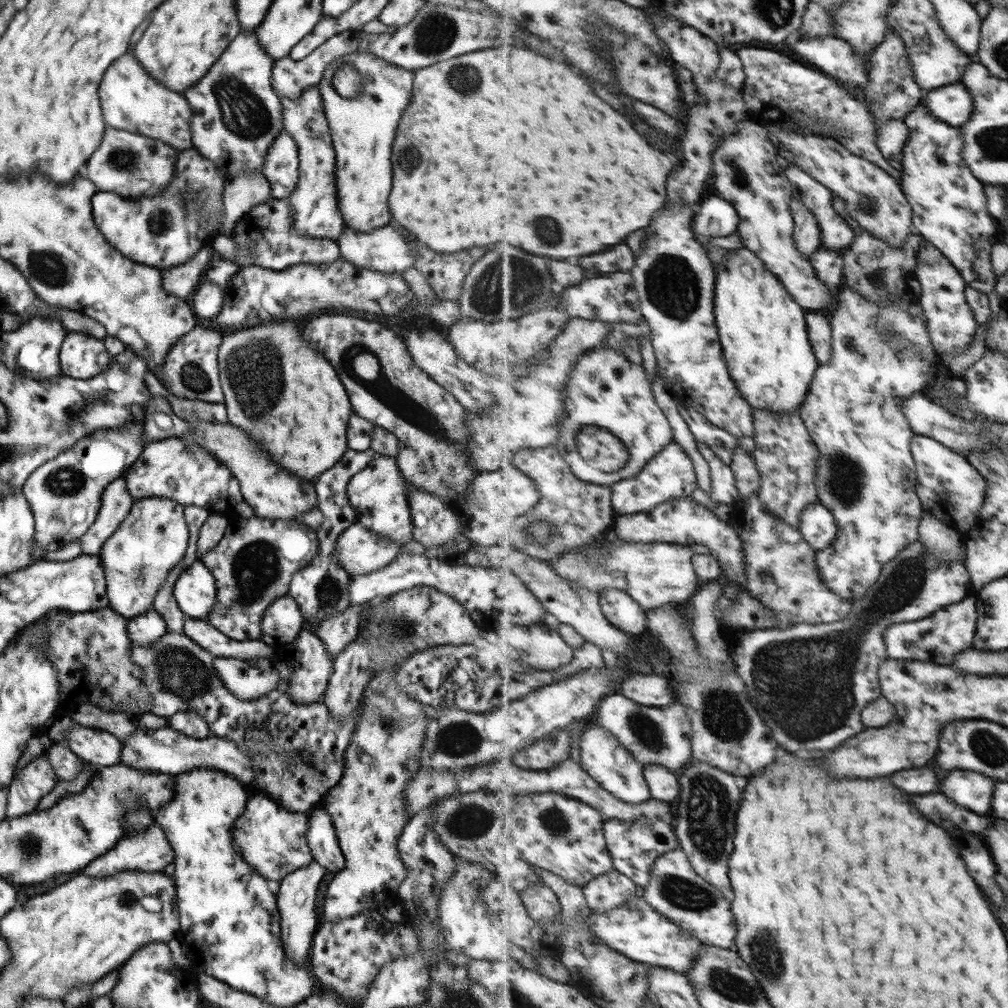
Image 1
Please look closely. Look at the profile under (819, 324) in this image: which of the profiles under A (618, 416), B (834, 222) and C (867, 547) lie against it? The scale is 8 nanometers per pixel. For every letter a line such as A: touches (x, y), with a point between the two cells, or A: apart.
A: apart
B: apart
C: touches (831, 341)

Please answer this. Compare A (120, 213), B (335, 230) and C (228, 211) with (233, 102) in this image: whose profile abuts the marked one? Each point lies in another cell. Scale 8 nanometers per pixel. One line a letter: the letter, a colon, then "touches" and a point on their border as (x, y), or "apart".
A: touches (210, 160)
B: touches (281, 114)
C: touches (242, 173)

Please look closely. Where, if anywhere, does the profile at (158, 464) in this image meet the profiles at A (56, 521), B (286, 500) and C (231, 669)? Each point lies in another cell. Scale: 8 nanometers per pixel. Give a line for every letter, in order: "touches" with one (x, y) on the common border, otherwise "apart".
A: touches (134, 461)
B: touches (216, 460)
C: apart

